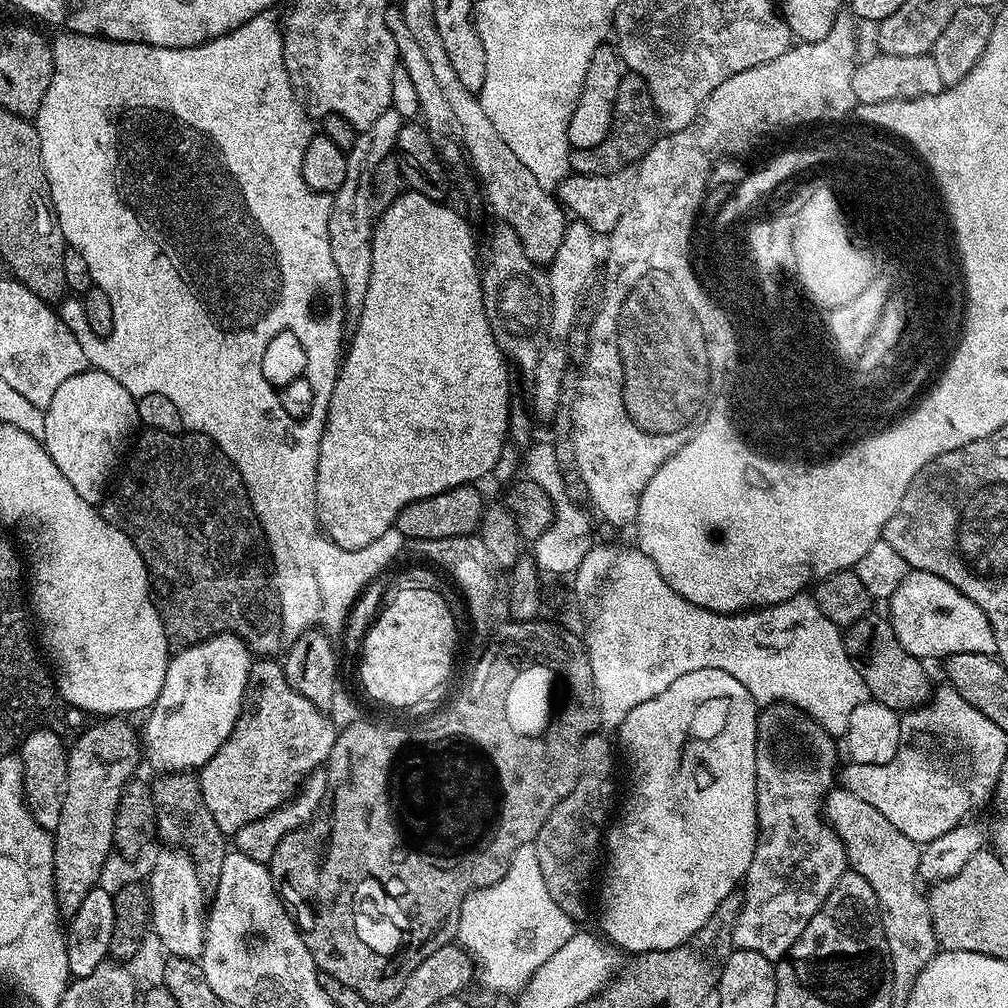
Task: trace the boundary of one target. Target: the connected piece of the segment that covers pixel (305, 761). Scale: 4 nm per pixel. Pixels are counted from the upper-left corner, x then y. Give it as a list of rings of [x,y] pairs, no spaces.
[[[272,658],[253,667],[234,730],[230,730],[226,742],[216,751],[214,758],[210,758],[210,762],[199,769],[198,779],[206,808],[225,834],[241,830],[242,826],[270,814],[275,808],[291,800],[300,791],[305,777],[327,761],[336,741],[338,728],[337,725],[332,725],[329,713],[314,706],[314,702],[306,702],[306,698],[302,698],[302,694],[298,694],[294,686],[283,684],[284,666],[279,659]]]

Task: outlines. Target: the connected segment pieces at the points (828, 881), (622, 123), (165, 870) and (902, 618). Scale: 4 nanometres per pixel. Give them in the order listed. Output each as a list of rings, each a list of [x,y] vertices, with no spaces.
[[[780,712],[776,716],[776,720],[765,719],[761,723],[760,736],[756,739],[756,821],[758,822],[760,835],[756,841],[754,858],[750,862],[750,866],[746,870],[742,881],[740,913],[738,914],[738,922],[734,926],[734,934],[732,935],[732,943],[736,948],[754,950],[758,954],[765,956],[767,960],[773,962],[785,959],[788,951],[794,946],[794,942],[798,942],[798,934],[802,934],[802,930],[806,930],[806,922],[810,922],[810,918],[814,918],[814,914],[818,914],[822,902],[826,902],[830,890],[834,890],[838,878],[842,878],[848,868],[848,855],[844,849],[844,843],[840,840],[840,835],[832,829],[832,825],[822,815],[822,809],[826,804],[825,797],[832,791],[838,780],[836,744],[837,741],[833,737],[829,736],[827,732],[803,714],[796,714],[796,717],[791,720],[786,713]]]
[[[625,71],[624,77],[618,82],[612,125],[606,138],[593,148],[572,148],[568,158],[569,169],[578,176],[618,174],[618,170],[639,165],[641,158],[648,153],[650,146],[654,146],[661,132],[660,115],[656,113],[654,98],[646,82],[638,73]]]
[[[165,847],[156,856],[152,873],[146,879],[150,928],[160,939],[168,956],[199,961],[204,954],[204,925],[206,923],[206,893],[199,884],[195,863],[187,851]]]
[[[909,571],[902,578],[898,590],[894,590],[886,607],[898,642],[902,642],[911,656],[947,658],[963,652],[991,656],[996,651],[994,630],[986,614],[982,614],[982,610],[974,606],[966,594],[934,574]]]

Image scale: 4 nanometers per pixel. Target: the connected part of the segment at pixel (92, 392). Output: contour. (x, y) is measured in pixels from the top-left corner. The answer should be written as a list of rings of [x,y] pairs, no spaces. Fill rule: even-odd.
[[[89,370],[74,374],[74,378],[66,378],[66,382],[62,382],[54,394],[54,402],[50,402],[43,413],[44,448],[50,458],[54,458],[54,466],[62,470],[66,482],[74,486],[78,498],[88,504],[96,506],[103,501],[109,487],[108,479],[124,447],[126,452],[133,439],[132,431],[138,428],[136,401],[137,397],[132,396],[130,390],[126,390],[126,386],[122,386],[122,382],[110,374]]]

